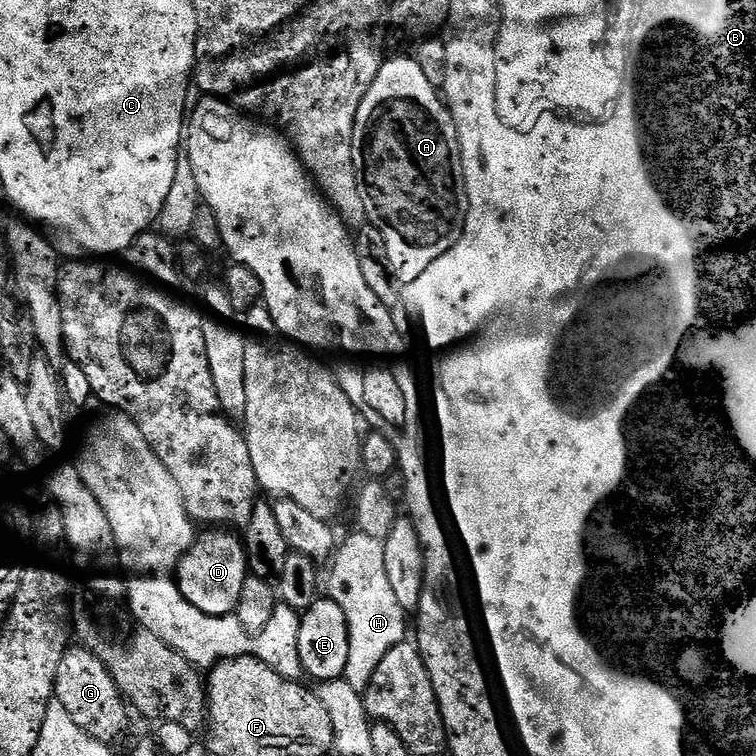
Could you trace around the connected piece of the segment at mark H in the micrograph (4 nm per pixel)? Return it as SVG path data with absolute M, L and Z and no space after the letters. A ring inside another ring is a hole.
M356 530L353 536L343 537L334 554L332 577L326 584L332 587L331 595L339 600L348 615L348 629L352 631L350 658L346 662L343 679L364 694L374 678L378 664L386 658L394 646L409 635L406 609L398 602L394 586L390 586L390 574L386 574L384 541L370 538L370 534ZM336 560L336 561L335 561ZM408 632L408 634L407 634Z

